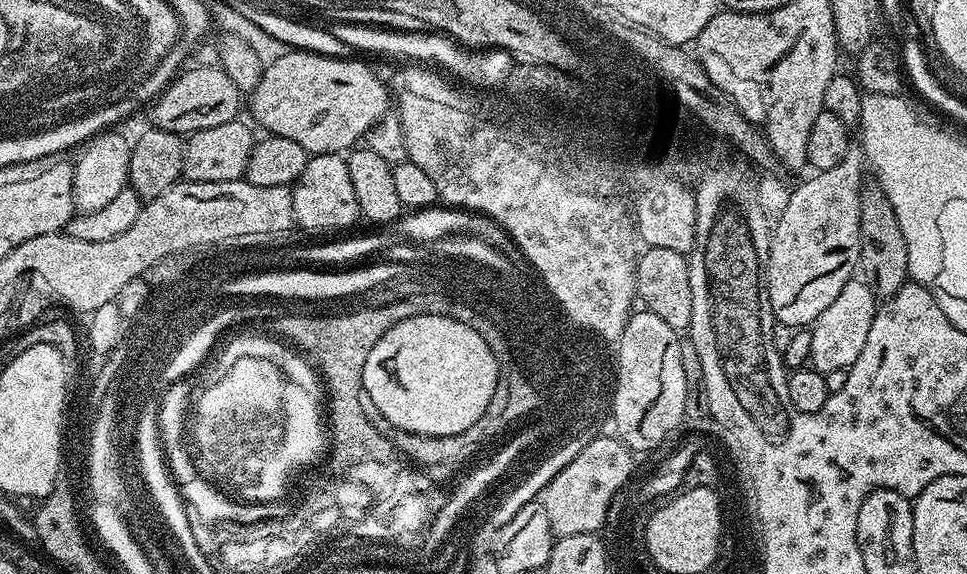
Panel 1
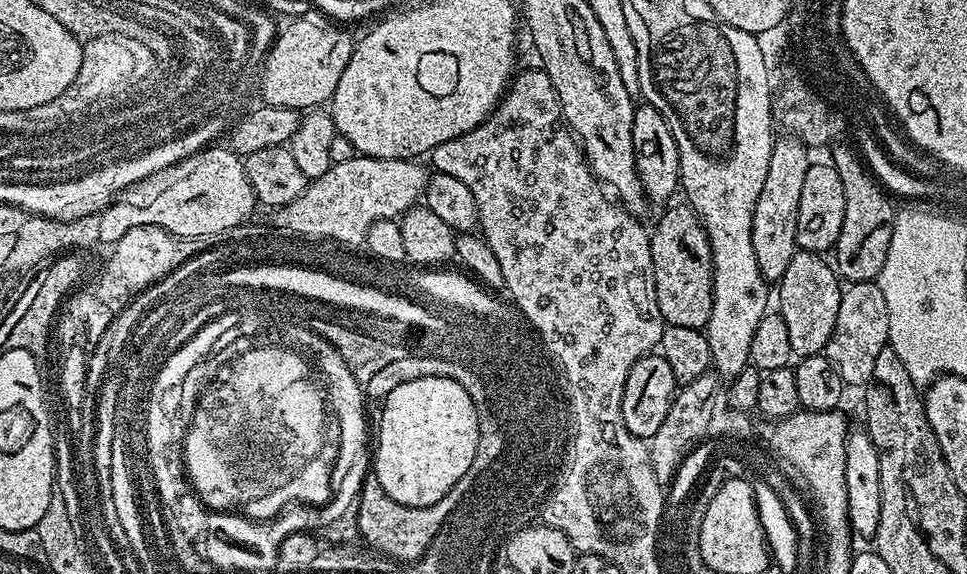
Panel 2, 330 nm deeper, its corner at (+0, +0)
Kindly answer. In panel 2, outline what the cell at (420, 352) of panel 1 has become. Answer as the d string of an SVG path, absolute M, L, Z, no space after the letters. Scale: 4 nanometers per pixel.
M450 377L402 382L383 402L380 441L374 444L374 474L394 502L415 508L430 506L442 499L474 462L479 432L475 402Z

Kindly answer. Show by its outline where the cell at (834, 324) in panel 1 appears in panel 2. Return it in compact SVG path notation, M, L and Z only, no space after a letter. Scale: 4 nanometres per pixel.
M879 283L848 284L841 294L838 318L822 355L838 370L844 385L867 385L874 374L878 353L888 347L889 330L890 314L886 314L886 298L882 298Z

